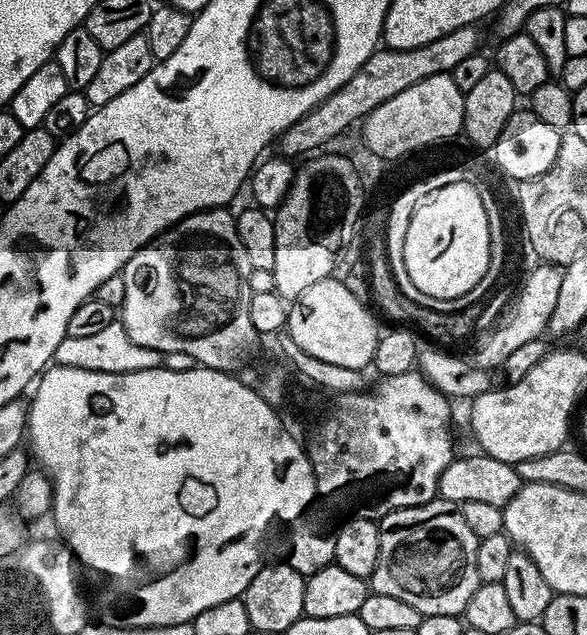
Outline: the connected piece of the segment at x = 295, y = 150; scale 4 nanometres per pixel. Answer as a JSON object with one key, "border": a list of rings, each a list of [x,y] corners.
{"border":[[[479,24],[454,27],[450,35],[442,35],[442,39],[434,39],[434,43],[422,43],[422,47],[413,49],[377,48],[375,53],[362,63],[362,67],[334,95],[330,95],[318,107],[314,107],[298,123],[294,123],[278,138],[278,146],[285,158],[297,159],[305,155],[315,154],[323,150],[327,141],[344,133],[352,124],[363,122],[368,114],[374,111],[386,99],[398,95],[398,91],[406,91],[406,87],[414,87],[414,83],[422,83],[422,79],[430,79],[430,75],[452,74],[454,67],[481,48]]]}

